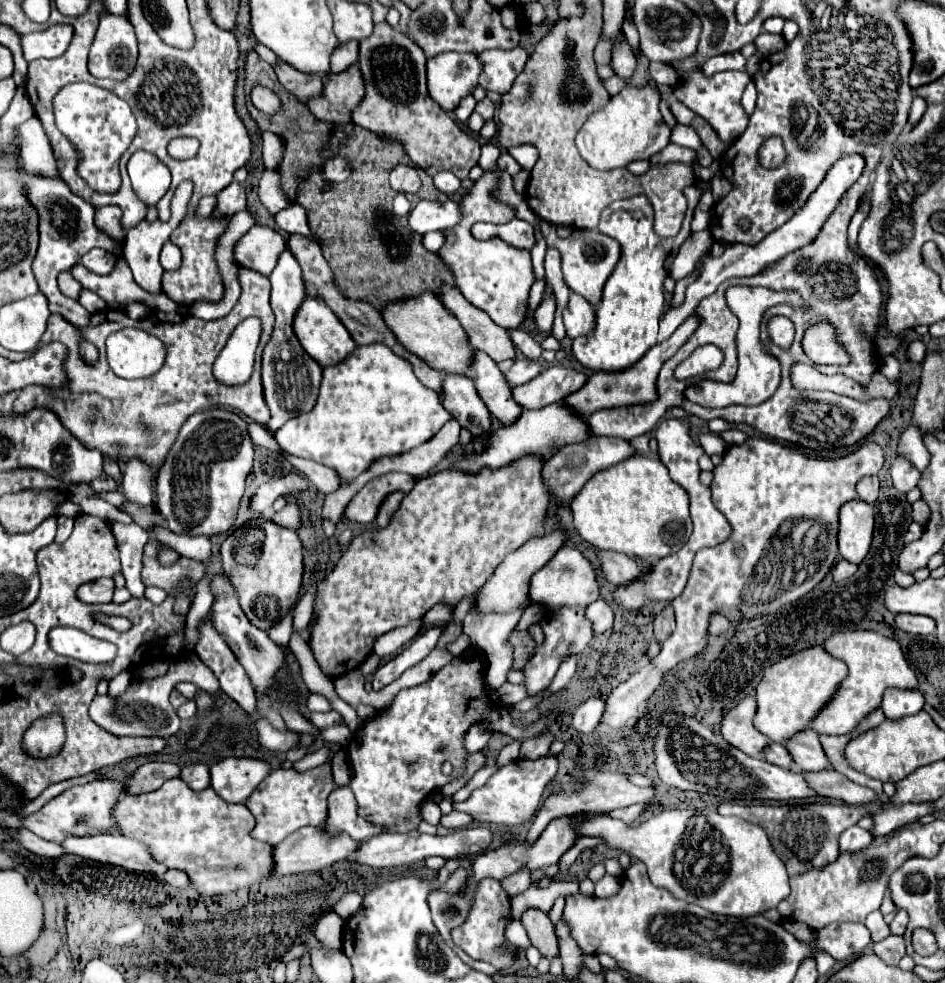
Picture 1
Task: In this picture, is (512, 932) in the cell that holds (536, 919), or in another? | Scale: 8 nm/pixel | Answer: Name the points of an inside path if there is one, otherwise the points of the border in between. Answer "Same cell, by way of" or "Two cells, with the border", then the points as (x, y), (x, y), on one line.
Two cells, with the border (520, 920), (523, 923), (525, 930), (527, 931), (527, 936), (531, 941), (531, 945)

